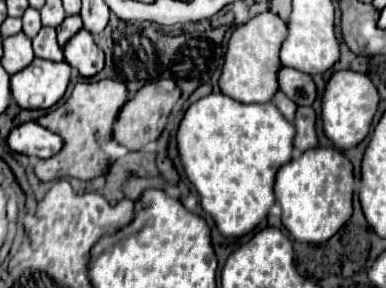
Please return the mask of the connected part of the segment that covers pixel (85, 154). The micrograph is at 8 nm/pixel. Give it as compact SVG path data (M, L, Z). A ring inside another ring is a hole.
M99 80L99 82L81 82L73 88L71 98L65 104L55 106L49 110L47 116L41 116L37 122L51 132L59 134L65 140L65 146L59 154L47 160L39 160L35 164L35 174L47 182L57 180L63 176L79 178L79 180L93 180L103 176L109 170L109 156L99 148L101 138L113 136L113 126L121 106L129 100L129 90L123 82L117 80Z

